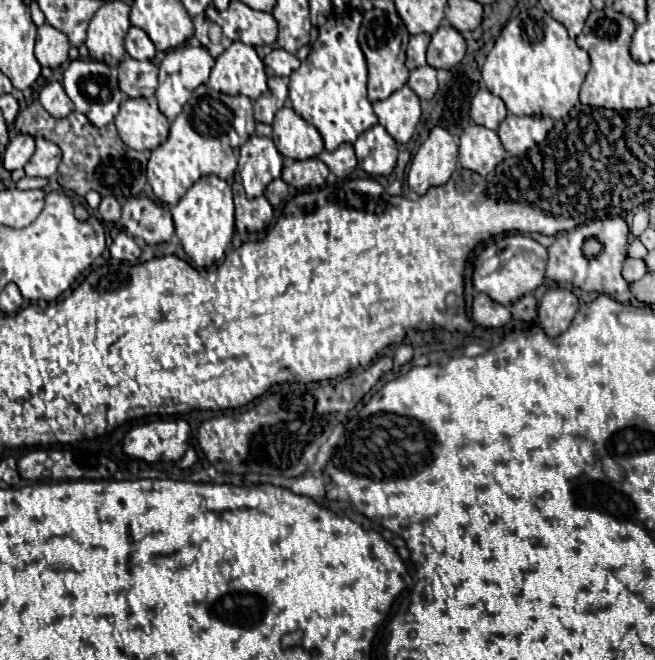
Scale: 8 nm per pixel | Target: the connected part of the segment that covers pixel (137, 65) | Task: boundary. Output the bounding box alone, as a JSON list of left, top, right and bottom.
[118,56,158,98]

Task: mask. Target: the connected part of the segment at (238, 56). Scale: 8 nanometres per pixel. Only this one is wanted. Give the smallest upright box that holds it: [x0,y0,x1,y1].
[208,42,268,100]

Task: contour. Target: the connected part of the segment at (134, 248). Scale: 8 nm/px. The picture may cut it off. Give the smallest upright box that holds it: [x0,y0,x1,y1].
[110,232,140,264]

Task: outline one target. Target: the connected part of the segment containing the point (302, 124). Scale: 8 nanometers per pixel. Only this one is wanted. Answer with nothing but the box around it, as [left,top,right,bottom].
[272,106,324,160]

